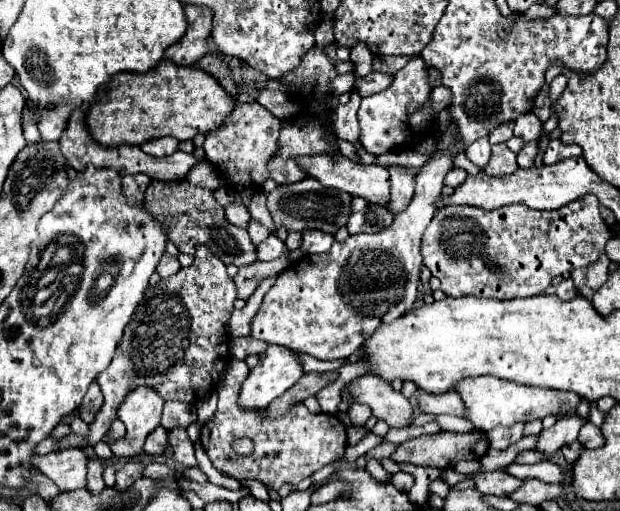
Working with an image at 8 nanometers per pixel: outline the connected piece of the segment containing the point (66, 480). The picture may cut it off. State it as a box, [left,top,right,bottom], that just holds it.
[31,448,87,490]

